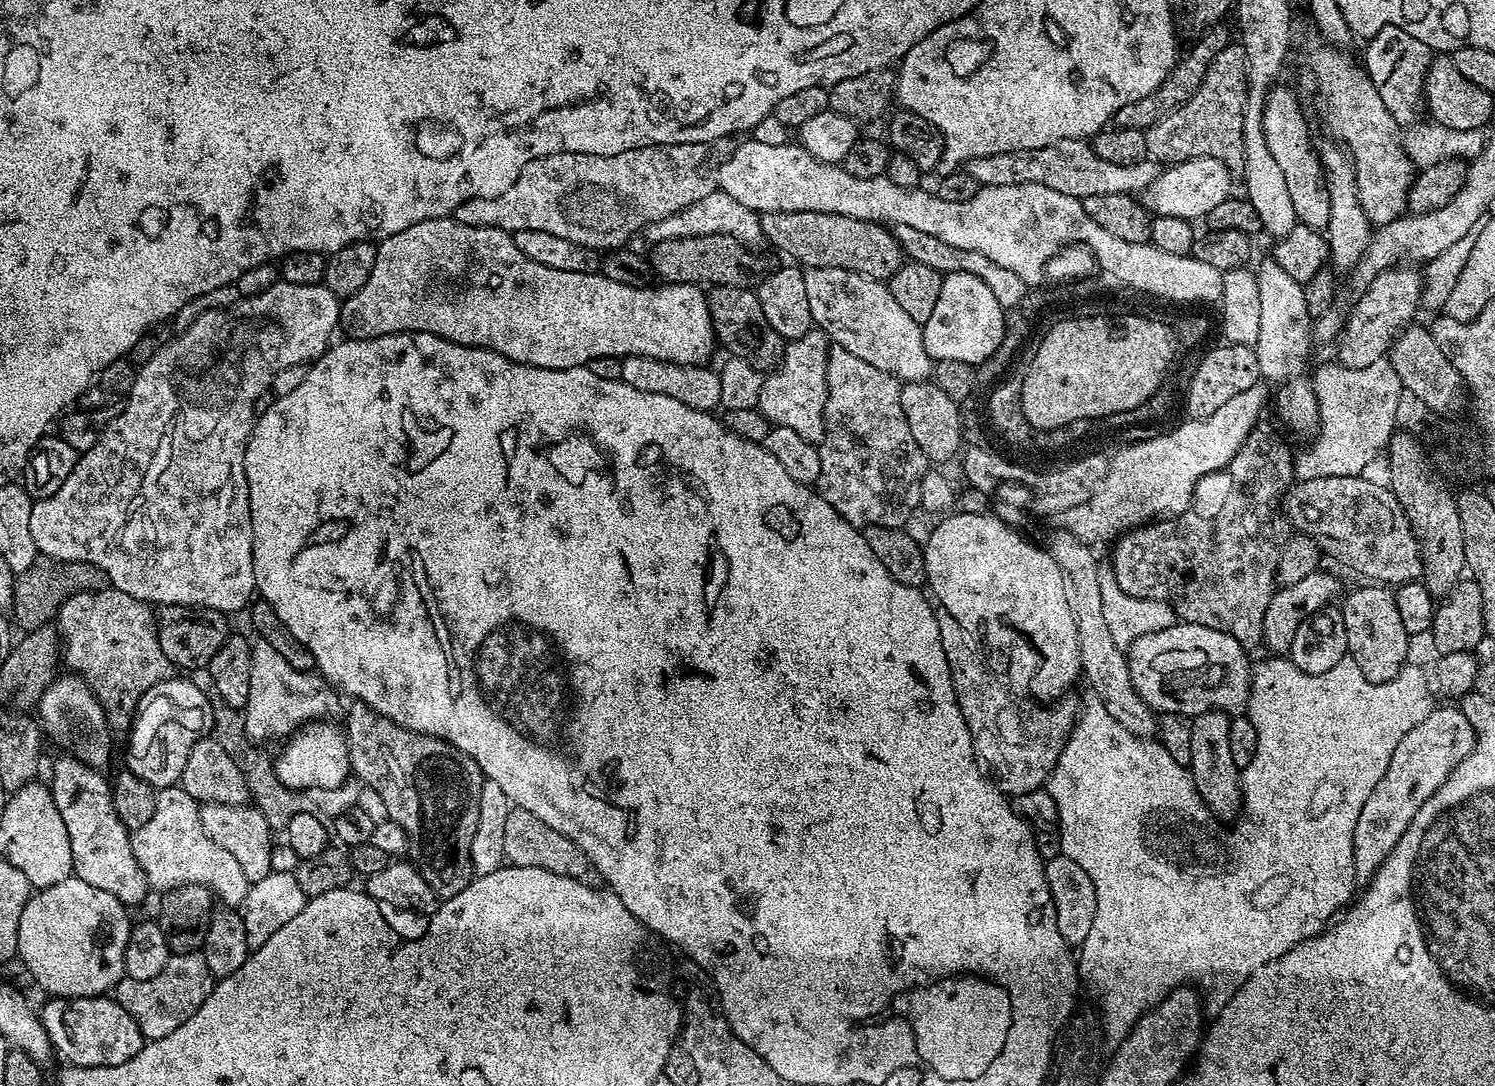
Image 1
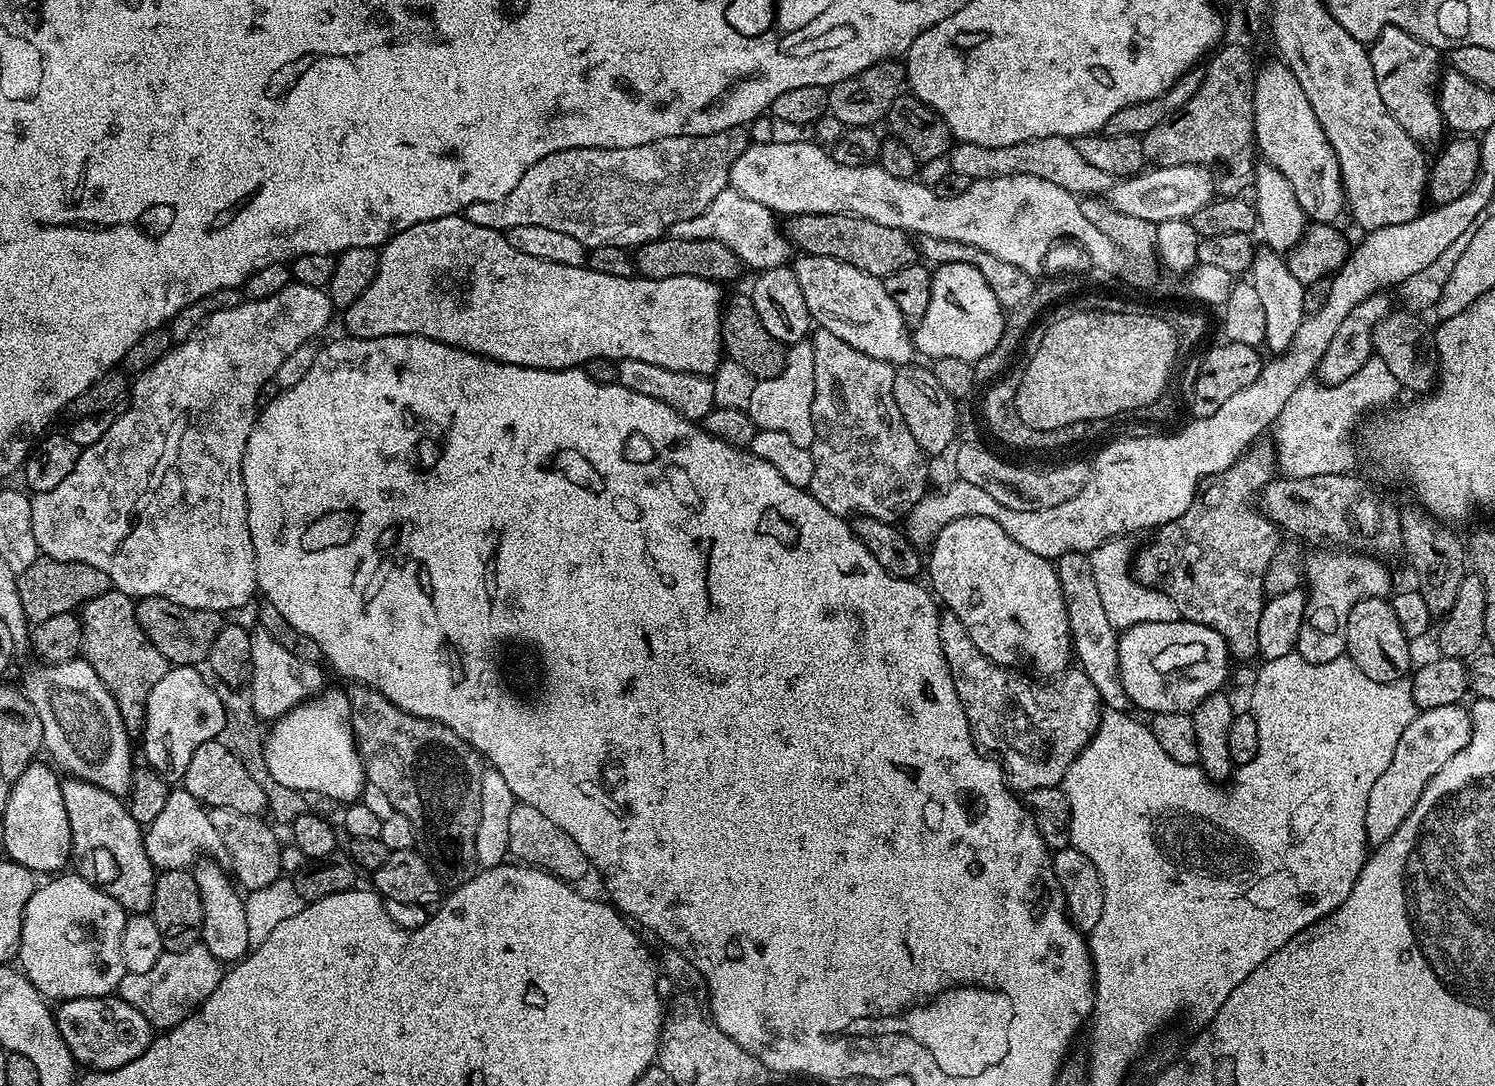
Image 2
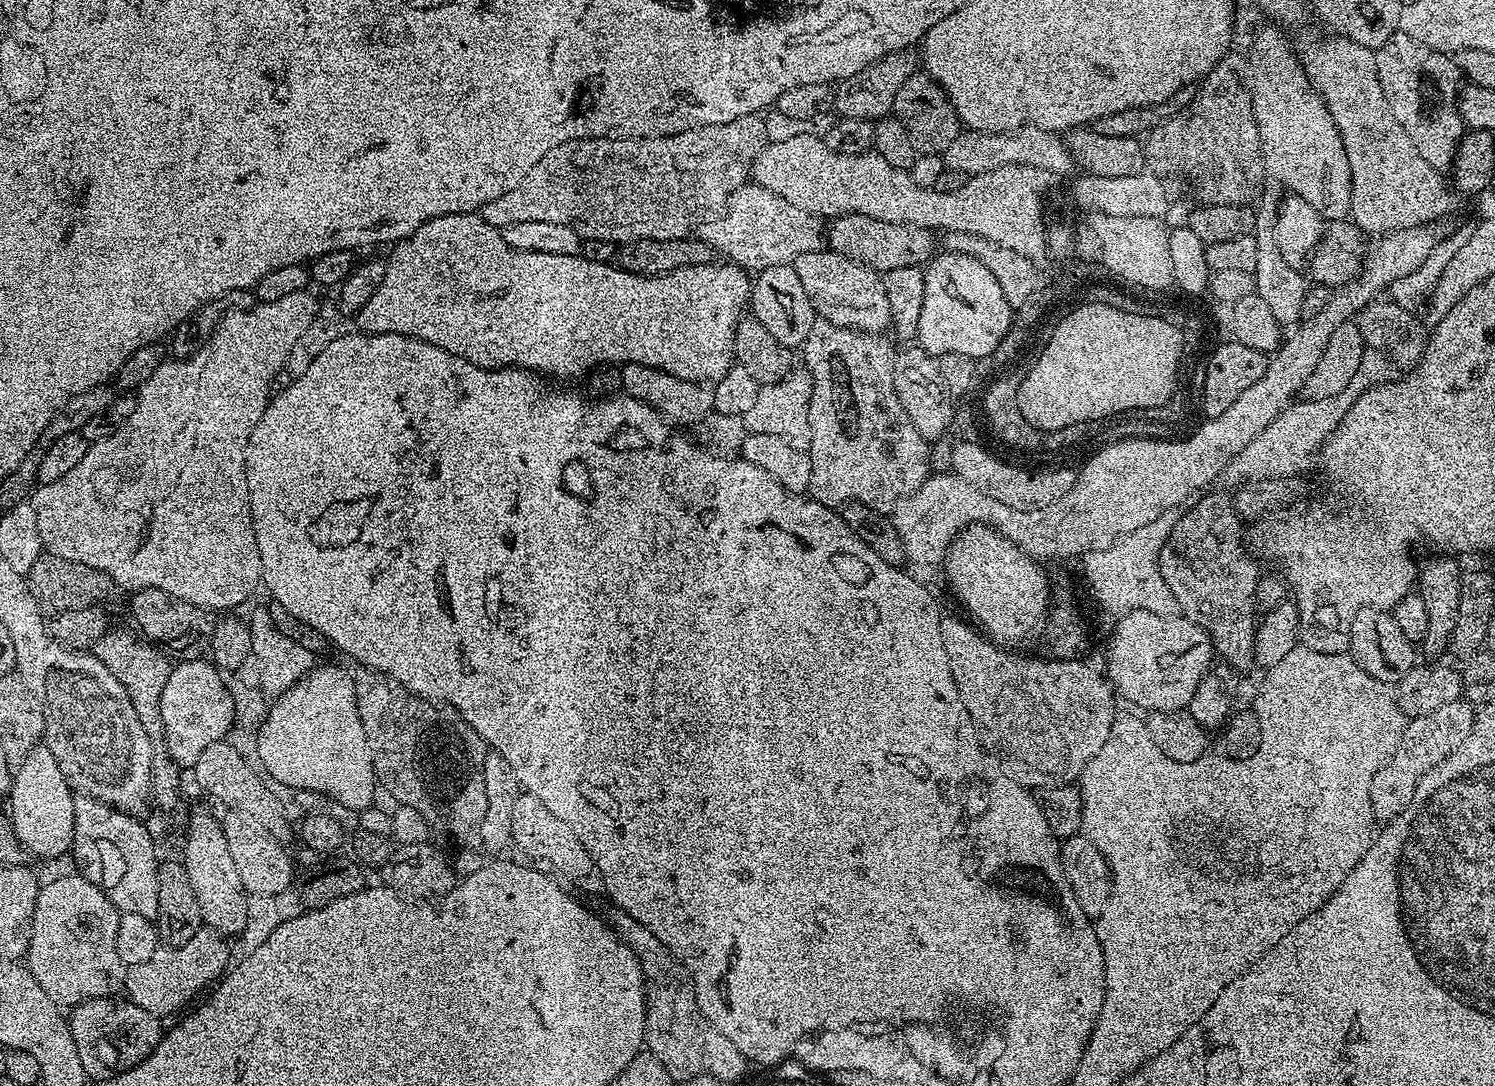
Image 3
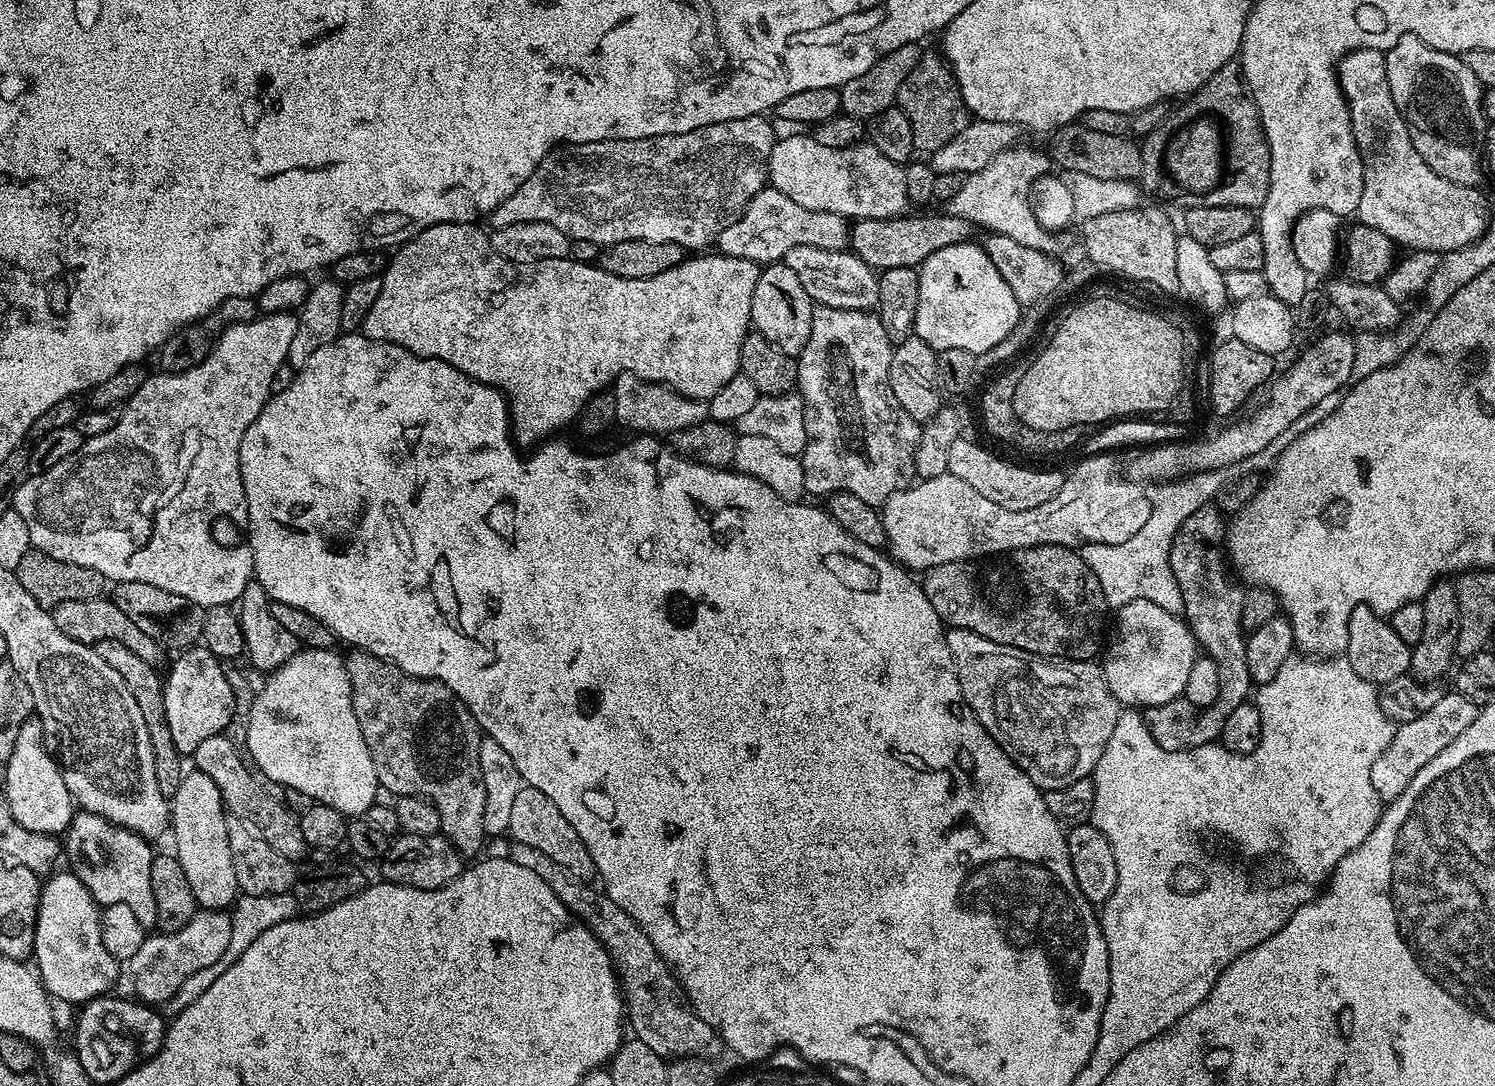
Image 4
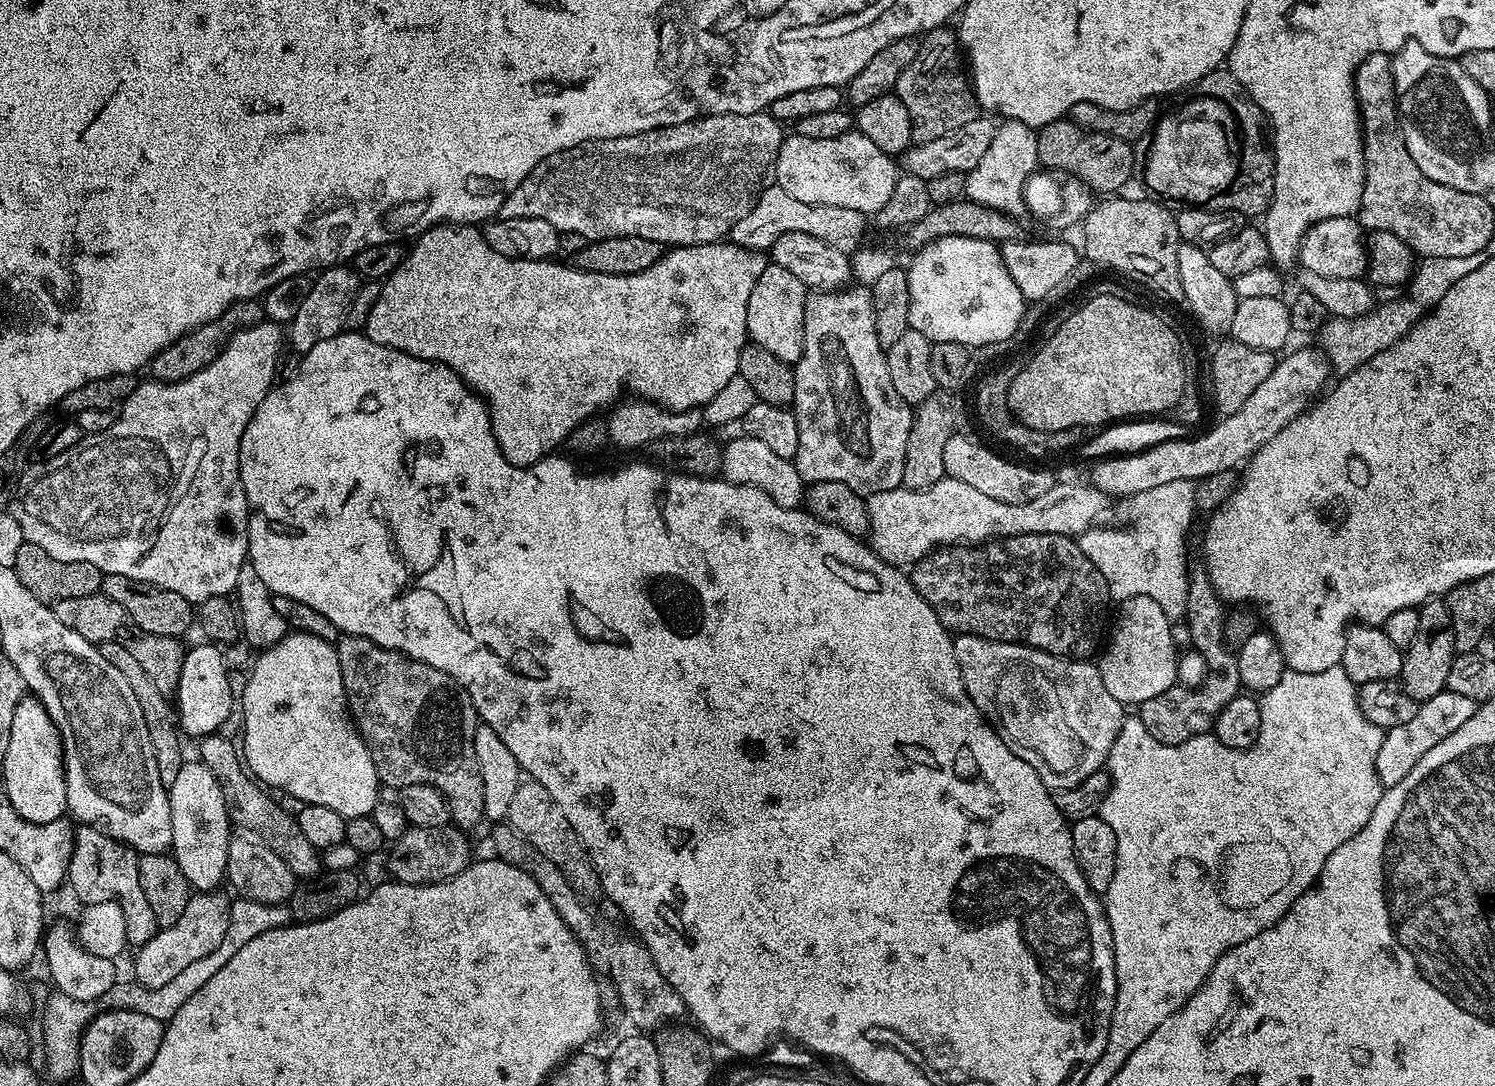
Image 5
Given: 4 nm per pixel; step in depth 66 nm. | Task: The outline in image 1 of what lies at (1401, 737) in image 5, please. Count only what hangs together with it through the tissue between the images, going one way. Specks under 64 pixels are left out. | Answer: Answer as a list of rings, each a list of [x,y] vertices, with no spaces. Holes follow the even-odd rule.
[[[1433,707],[1428,716],[1398,742],[1398,750],[1394,750],[1386,774],[1382,774],[1378,786],[1374,786],[1370,798],[1366,798],[1354,832],[1357,881],[1371,880],[1382,861],[1398,846],[1398,838],[1402,838],[1410,822],[1414,822],[1414,814],[1418,814],[1420,807],[1440,789],[1442,782],[1446,782],[1452,769],[1474,750],[1477,729],[1470,726],[1459,707],[1444,707],[1448,708]]]

